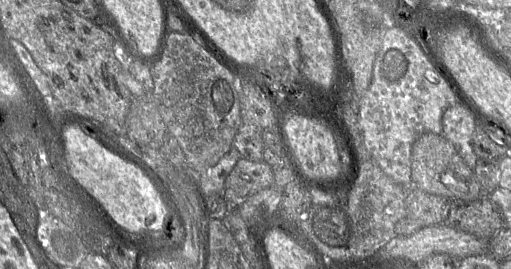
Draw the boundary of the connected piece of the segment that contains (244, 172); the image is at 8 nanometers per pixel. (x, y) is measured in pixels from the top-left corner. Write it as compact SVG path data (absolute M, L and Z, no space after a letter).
M240 158L224 184L223 196L231 208L256 192L274 186L273 169L262 161Z

